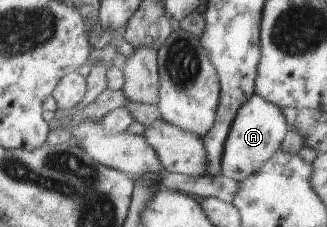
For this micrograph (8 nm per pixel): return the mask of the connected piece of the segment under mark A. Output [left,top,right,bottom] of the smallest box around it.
[221,95,290,183]

